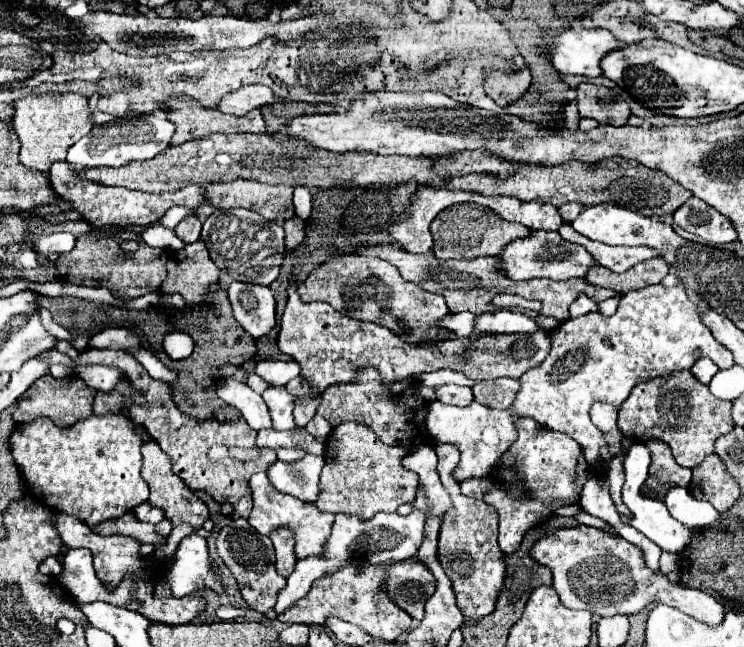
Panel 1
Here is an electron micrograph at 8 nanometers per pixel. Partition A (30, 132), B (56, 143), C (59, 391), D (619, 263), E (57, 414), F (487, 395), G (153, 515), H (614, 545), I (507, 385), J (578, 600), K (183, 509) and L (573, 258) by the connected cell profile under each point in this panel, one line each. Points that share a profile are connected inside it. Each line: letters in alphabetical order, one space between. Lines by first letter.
A B
C E
D
F I
G
H J
K
L

